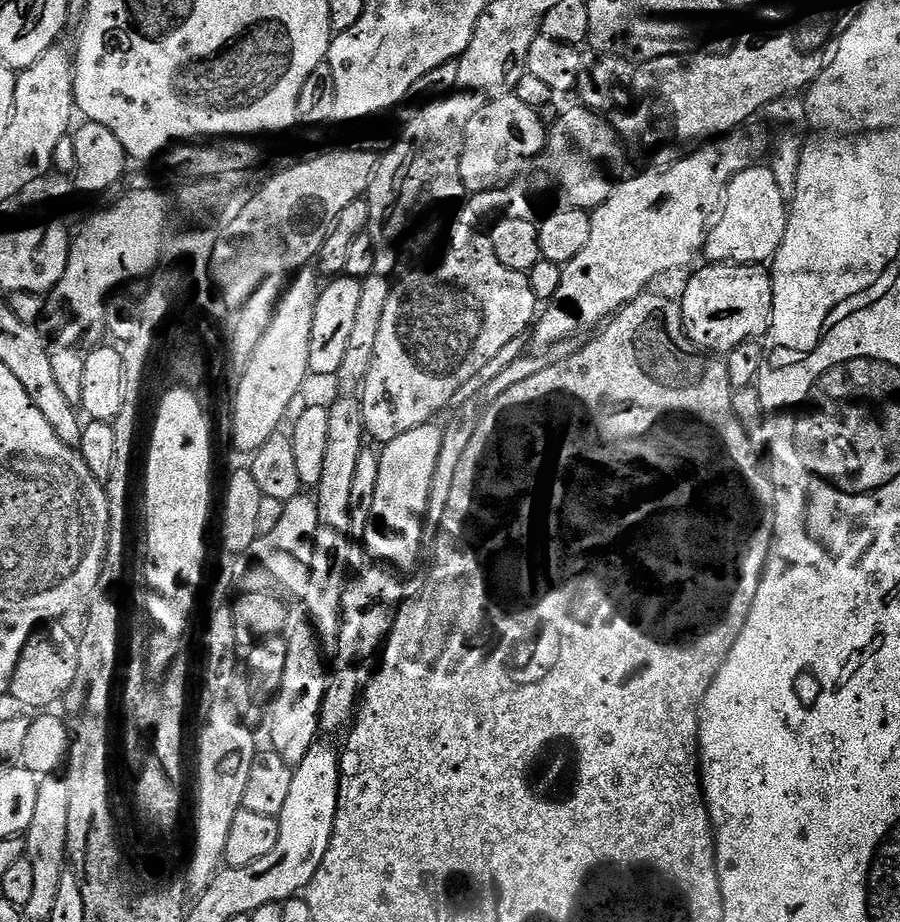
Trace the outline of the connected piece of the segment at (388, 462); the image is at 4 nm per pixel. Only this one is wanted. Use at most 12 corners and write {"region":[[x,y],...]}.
{"region":[[433,422],[379,449],[362,537],[373,561],[419,562],[445,433]]}

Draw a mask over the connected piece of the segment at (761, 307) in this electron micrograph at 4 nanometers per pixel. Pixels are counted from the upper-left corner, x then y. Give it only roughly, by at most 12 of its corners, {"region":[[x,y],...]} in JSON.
{"region":[[713,264],[679,297],[697,349],[727,354],[763,337],[772,277]]}

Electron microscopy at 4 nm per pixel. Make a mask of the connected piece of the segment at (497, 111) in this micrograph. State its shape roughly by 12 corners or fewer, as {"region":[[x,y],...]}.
{"region":[[482,106],[460,147],[465,193],[515,181],[544,150],[541,113]]}

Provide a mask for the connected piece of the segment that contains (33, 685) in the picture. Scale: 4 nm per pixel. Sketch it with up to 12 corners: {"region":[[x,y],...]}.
{"region":[[33,632],[8,687],[24,708],[59,705],[78,678],[79,639]]}

